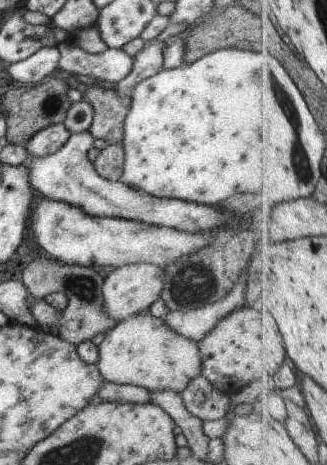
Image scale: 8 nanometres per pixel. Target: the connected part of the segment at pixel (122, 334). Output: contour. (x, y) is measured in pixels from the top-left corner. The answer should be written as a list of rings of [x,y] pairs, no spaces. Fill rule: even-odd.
[[[151,315],[131,316],[121,320],[112,329],[103,333],[103,340],[97,344],[95,369],[105,382],[138,386],[145,390],[169,389],[179,394],[187,381],[201,376],[199,347],[195,341],[181,337],[171,331],[159,318]]]

